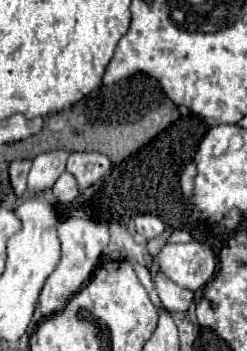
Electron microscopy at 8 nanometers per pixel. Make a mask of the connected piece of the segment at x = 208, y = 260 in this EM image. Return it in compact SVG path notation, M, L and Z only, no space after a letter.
M207 242L165 244L159 252L159 266L175 284L189 290L199 290L215 274L217 248Z

